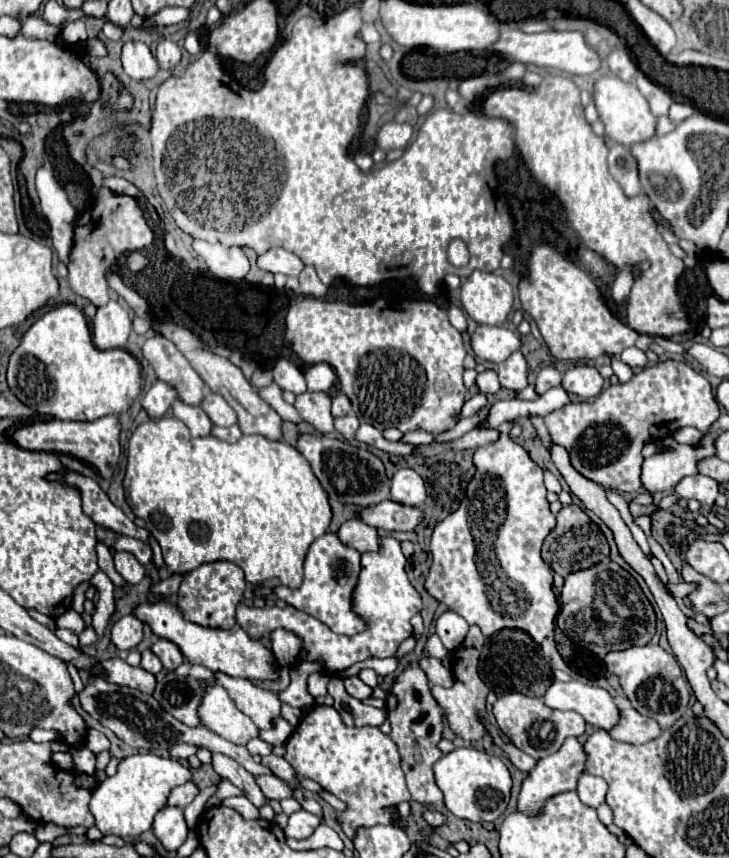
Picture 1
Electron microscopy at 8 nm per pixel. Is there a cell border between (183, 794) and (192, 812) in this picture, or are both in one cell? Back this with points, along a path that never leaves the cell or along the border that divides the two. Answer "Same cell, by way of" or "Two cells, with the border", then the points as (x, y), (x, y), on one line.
Two cells, with the border (183, 808), (186, 808), (190, 803), (192, 803), (192, 801), (194, 801), (194, 799), (198, 796), (199, 790)

